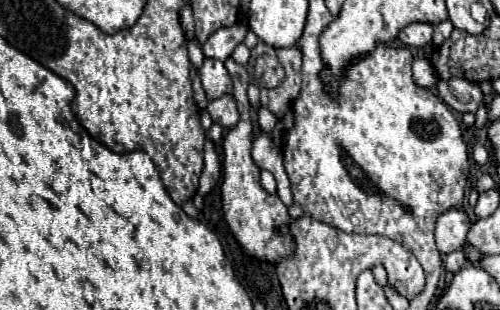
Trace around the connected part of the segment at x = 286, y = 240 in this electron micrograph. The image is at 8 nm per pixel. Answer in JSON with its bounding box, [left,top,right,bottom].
[221,57,295,263]

